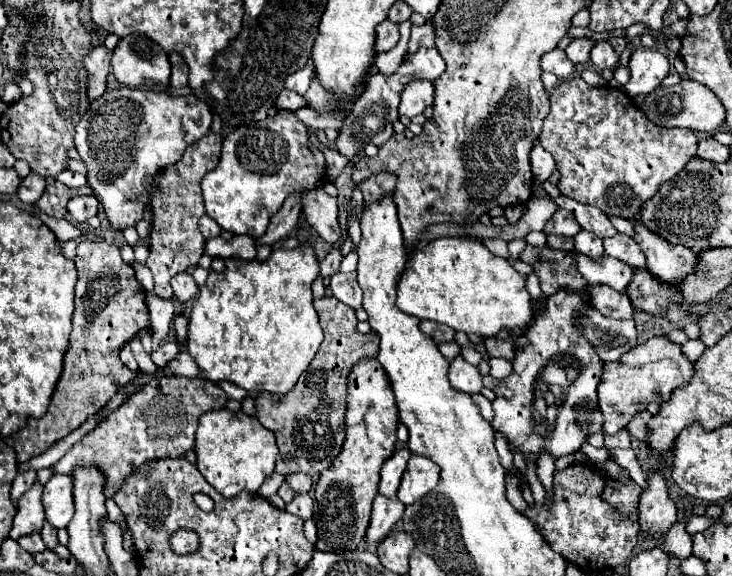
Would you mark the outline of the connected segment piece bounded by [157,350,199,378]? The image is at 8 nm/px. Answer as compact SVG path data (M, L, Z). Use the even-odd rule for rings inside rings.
M183 350L183 352L177 356L177 360L171 362L171 366L167 366L165 370L161 370L157 378L161 378L161 376L171 376L171 374L183 374L183 376L189 376L189 378L197 378L197 376L199 376L199 368L197 368L195 360L189 356L187 350Z

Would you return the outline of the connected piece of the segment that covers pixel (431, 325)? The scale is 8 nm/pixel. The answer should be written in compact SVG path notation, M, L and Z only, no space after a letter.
M421 320L419 328L427 336L431 336L437 344L441 344L441 342L453 342L453 336L455 336L455 330L451 330L449 326L443 326L439 322L431 322L431 320Z

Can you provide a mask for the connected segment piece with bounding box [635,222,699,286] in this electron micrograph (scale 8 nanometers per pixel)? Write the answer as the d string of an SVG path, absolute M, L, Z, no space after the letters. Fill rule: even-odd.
M635 222L635 242L647 258L647 272L663 284L677 286L689 274L697 272L699 258L695 252L679 244L669 244L639 222Z

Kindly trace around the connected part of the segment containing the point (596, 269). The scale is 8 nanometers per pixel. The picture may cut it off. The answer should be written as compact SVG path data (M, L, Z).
M571 252L577 260L577 270L583 274L583 278L589 284L609 284L617 292L627 292L631 278L635 276L633 268L625 262L619 262L611 256L605 256L603 260L595 262L579 252Z

